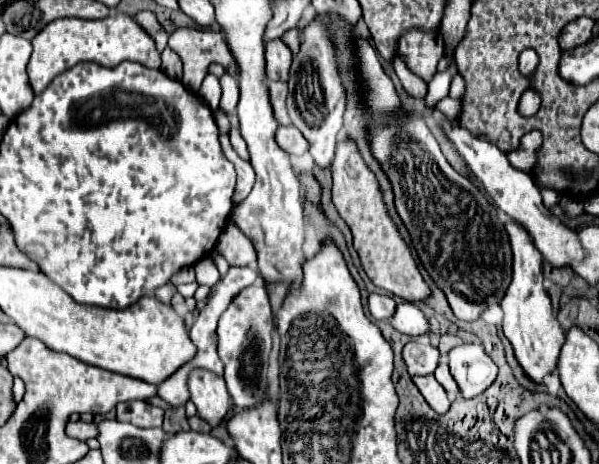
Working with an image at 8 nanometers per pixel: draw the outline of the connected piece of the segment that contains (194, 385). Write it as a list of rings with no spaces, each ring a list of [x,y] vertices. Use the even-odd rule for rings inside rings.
[[[195,369],[189,375],[189,391],[201,419],[205,419],[211,427],[225,421],[229,411],[229,393],[223,377],[217,377],[205,369]]]

